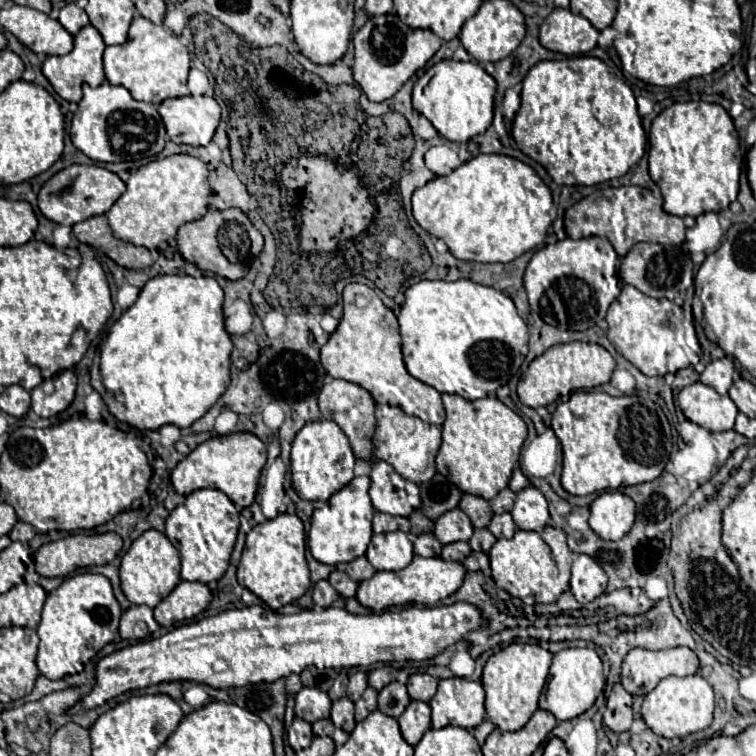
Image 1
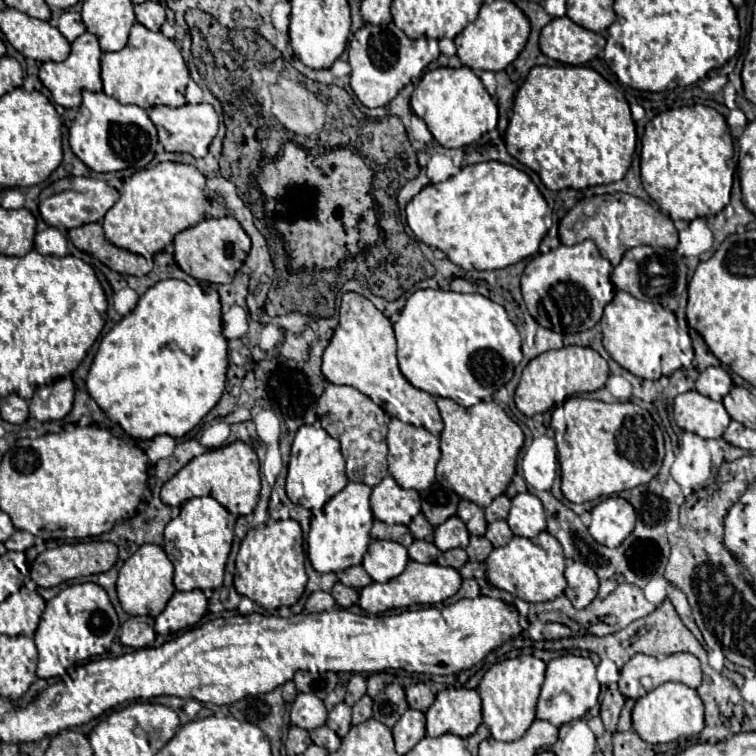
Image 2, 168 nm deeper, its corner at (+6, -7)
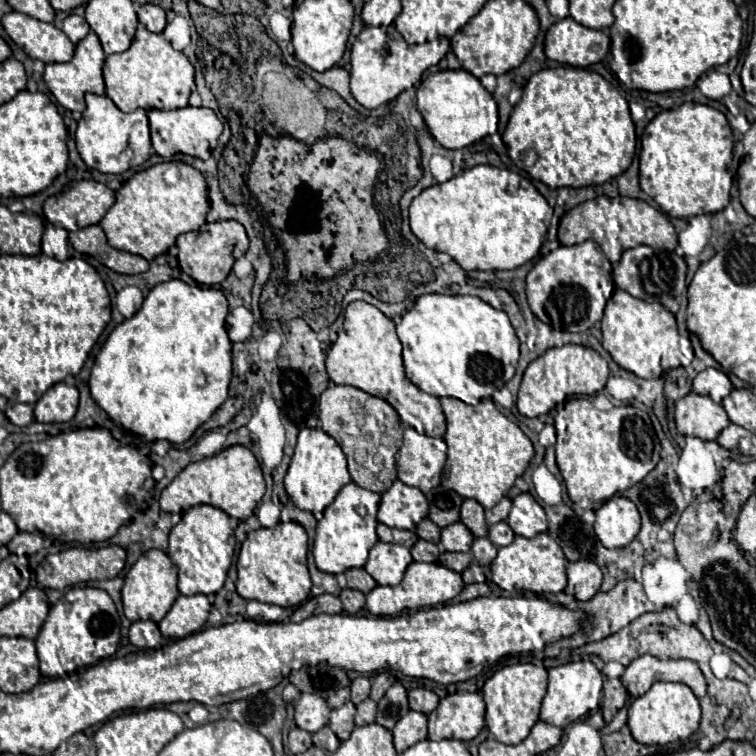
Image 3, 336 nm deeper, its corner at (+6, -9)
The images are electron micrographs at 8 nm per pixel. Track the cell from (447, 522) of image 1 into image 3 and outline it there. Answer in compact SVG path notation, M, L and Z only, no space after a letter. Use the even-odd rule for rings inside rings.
M462 522L450 524L448 528L442 530L440 544L448 552L468 552L472 542L474 542L474 536L472 536L472 532Z

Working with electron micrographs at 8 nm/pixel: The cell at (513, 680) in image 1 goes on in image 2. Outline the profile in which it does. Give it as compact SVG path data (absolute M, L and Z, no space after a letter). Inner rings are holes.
M518 656L512 660L504 660L494 664L482 678L478 692L482 698L482 714L484 724L492 732L496 740L518 740L534 722L536 714L536 700L540 694L540 686L544 682L546 664L534 656Z

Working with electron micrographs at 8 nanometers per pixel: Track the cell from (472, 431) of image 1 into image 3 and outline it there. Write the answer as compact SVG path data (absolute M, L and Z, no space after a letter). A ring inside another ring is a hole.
M442 398L440 402L448 424L444 434L448 458L442 472L442 486L452 488L462 498L478 500L484 508L492 508L506 496L506 492L514 486L514 480L524 472L534 456L534 446L528 436L494 406L490 398L480 400L476 406L464 404L456 398Z

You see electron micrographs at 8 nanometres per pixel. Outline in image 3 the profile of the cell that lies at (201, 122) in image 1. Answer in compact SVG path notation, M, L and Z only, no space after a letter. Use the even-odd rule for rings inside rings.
M178 108L178 110L148 110L152 148L162 158L172 158L174 154L190 154L196 158L210 158L212 150L218 144L218 136L222 134L222 122L210 108Z

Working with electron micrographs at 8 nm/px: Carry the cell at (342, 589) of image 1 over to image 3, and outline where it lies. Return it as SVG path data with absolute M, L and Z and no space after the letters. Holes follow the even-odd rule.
M344 588L344 590L340 592L342 606L344 606L344 610L346 610L348 614L356 614L358 610L362 610L364 598L366 598L366 596L364 596L362 592L356 592L356 590L352 590L352 588Z

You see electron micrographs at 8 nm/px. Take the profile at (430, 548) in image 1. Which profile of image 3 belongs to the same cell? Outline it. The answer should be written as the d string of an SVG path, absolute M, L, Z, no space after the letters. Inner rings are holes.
M418 540L410 552L416 562L436 562L440 556L438 546L434 542L426 542L426 540Z

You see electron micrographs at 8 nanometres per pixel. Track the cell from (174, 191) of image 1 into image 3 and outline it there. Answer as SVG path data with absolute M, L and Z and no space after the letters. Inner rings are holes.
M174 160L136 172L116 192L116 202L106 212L100 226L104 228L110 246L138 254L150 262L152 258L164 254L170 246L174 246L180 234L198 230L206 222L208 210L210 202L204 176L196 168Z

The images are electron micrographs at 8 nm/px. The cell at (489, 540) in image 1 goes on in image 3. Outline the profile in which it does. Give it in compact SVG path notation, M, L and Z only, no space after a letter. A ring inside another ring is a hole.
M476 538L472 544L472 556L480 566L488 566L496 558L496 546L488 538Z

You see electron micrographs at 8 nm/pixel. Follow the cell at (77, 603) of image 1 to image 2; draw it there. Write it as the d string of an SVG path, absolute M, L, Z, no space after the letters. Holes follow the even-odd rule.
M86 582L64 588L50 602L46 602L46 610L34 636L40 654L36 674L40 678L54 678L64 674L64 670L76 662L104 654L112 646L118 628L120 622L116 610L102 586Z

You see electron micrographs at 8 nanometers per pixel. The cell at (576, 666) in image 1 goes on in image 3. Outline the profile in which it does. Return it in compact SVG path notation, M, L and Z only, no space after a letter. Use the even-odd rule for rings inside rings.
M590 660L570 662L548 670L548 690L542 700L540 708L540 720L554 724L558 728L566 728L568 724L576 722L590 710L598 708L602 696L602 674Z

